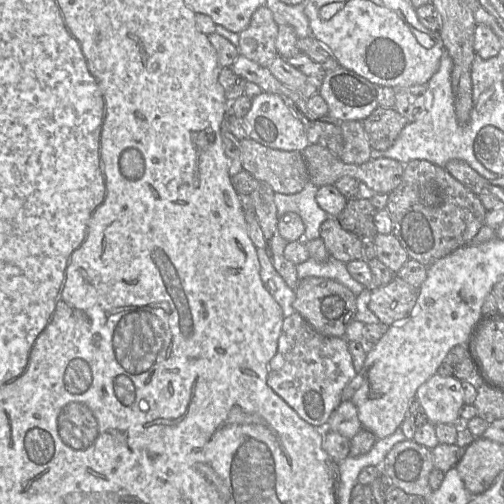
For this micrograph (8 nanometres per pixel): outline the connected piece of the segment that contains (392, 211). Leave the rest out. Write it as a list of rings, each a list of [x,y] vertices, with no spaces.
[[[412,160],[404,165],[401,183],[388,195],[386,205],[392,221],[392,234],[410,259],[426,267],[471,242],[484,224],[486,210],[478,195],[456,180],[445,168],[427,160]]]

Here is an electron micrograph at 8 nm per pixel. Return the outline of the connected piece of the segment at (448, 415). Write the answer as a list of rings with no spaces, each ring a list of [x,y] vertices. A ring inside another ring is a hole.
[[[434,374],[418,387],[416,397],[429,422],[460,424],[460,410],[465,402],[461,381],[455,376]]]

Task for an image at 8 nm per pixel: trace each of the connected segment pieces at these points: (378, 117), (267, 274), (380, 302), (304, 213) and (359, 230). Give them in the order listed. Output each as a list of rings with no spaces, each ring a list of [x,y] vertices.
[[[378,106],[362,123],[370,147],[385,151],[394,144],[408,122],[394,107]]]
[[[265,248],[257,249],[257,256],[260,263],[262,283],[281,306],[284,316],[288,317],[292,315],[296,312],[293,307],[293,302],[296,298],[295,290],[290,288],[276,271],[269,253]]]
[[[395,276],[387,285],[372,289],[369,308],[388,327],[409,317],[417,299],[418,289]]]
[[[308,182],[304,189],[296,194],[274,194],[277,208],[277,218],[288,212],[298,214],[304,225],[304,240],[313,240],[320,237],[320,226],[330,216],[316,202],[318,187]]]
[[[358,197],[349,199],[336,219],[343,229],[356,235],[360,240],[373,239],[377,234],[374,225],[376,212],[378,210],[369,199]]]

